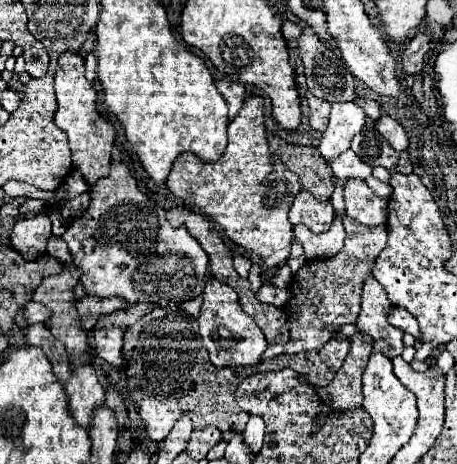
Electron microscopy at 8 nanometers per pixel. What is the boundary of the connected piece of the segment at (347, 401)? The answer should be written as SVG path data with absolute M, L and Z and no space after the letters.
M358 334L350 342L350 352L334 380L324 388L316 388L322 400L326 400L334 410L352 410L362 406L362 368L368 364L372 344L372 336L362 334L360 338Z

